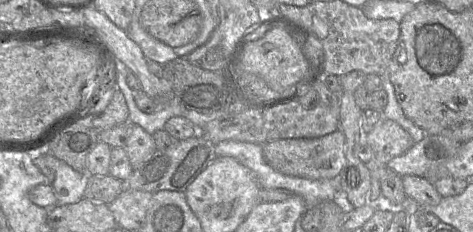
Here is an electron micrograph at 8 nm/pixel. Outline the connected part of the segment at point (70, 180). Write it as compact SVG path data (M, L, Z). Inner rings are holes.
M57 160L55 178L51 183L56 196L56 205L73 204L84 197L85 178L63 161Z

